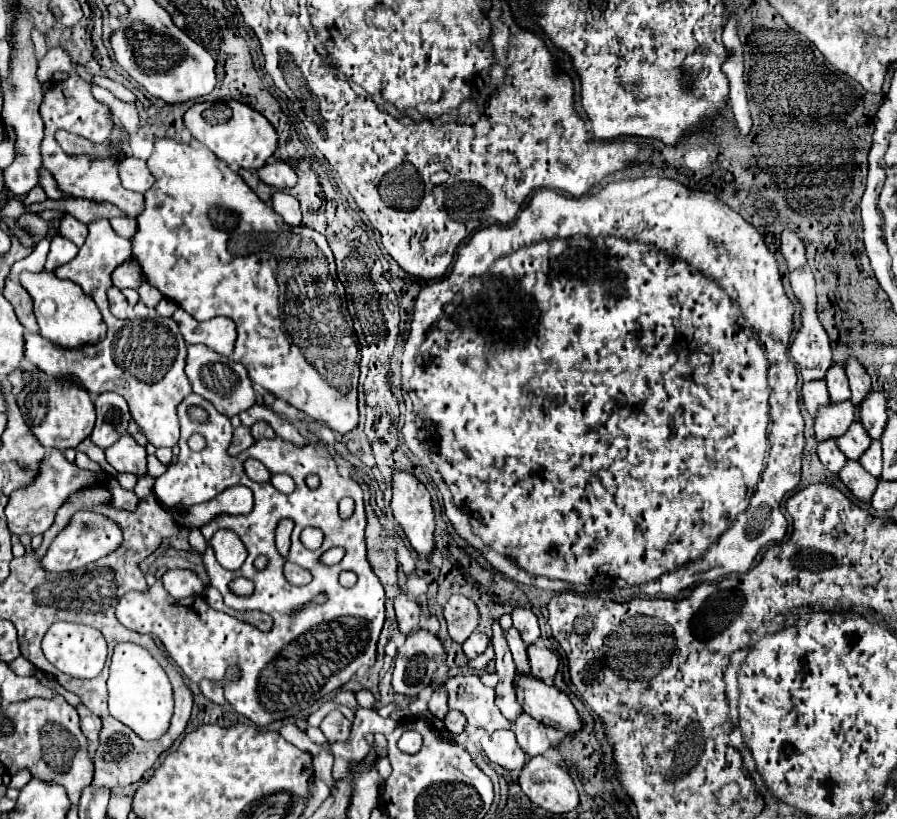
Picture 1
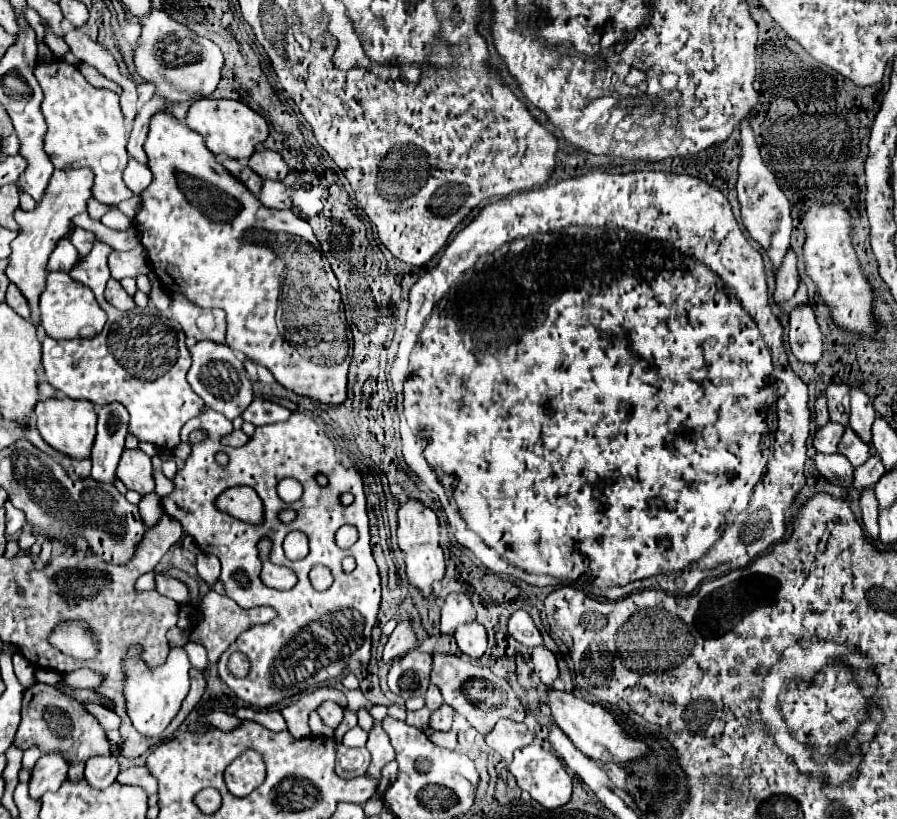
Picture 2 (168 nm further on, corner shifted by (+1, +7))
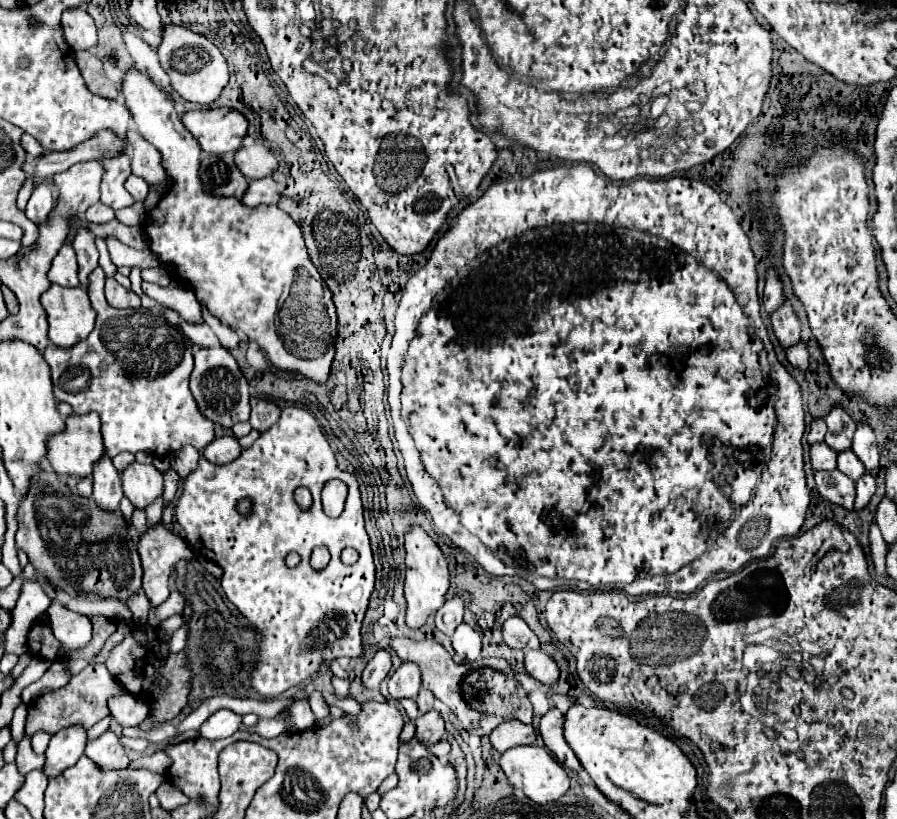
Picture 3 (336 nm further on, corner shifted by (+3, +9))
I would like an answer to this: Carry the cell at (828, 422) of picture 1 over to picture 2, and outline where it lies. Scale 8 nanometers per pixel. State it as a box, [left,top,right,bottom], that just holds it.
[814,421,844,453]

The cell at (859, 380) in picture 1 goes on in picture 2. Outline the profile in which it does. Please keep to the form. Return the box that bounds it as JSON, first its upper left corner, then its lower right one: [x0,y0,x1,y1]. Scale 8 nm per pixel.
[850,385,876,443]

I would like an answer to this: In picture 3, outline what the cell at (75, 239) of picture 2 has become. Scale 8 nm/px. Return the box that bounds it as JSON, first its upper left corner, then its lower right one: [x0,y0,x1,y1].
[74,227,98,289]

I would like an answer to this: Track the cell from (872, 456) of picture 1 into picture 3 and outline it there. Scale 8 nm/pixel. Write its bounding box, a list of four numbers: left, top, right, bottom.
[854,473,876,509]

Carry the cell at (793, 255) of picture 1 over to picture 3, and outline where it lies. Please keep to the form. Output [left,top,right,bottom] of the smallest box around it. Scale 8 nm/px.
[770,301,800,351]

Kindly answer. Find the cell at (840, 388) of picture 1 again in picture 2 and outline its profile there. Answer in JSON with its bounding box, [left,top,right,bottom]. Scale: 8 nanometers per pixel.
[826,383,850,425]

